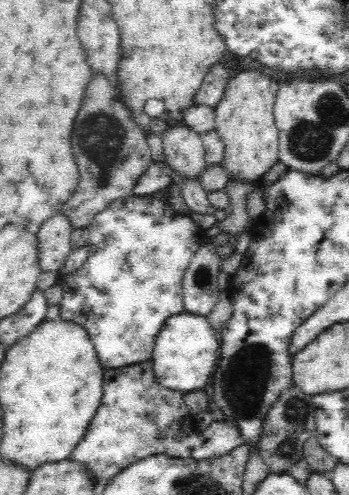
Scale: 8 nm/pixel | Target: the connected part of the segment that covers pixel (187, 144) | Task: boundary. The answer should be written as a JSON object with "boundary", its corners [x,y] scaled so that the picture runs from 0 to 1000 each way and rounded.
{"boundary":[[[524,246],[481,257],[458,269],[476,329],[501,352],[530,360],[564,360],[593,337],[585,293],[573,271]]]}

